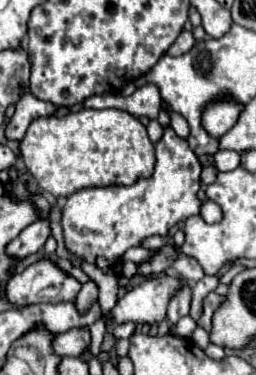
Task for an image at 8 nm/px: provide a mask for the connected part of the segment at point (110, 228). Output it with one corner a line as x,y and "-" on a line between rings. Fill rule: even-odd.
165,126
165,132
161,136
161,140
155,144
157,150
157,162
155,162
155,170
149,178
139,178
135,184
131,186
105,186
105,188
85,188
79,190
75,194
71,194
67,198
67,204
63,206
63,234
65,234
65,246
79,256
77,262
73,262
75,266
81,264
81,260
87,262
95,262
97,256
105,256
109,260
119,260
119,256
131,248
131,246
139,246
143,238
161,234
165,236
169,228
173,228
179,222
185,222
189,216
199,214
201,202
197,198
197,192
201,188
201,164
199,158
193,154
193,150
189,148
187,140
179,138
171,126

